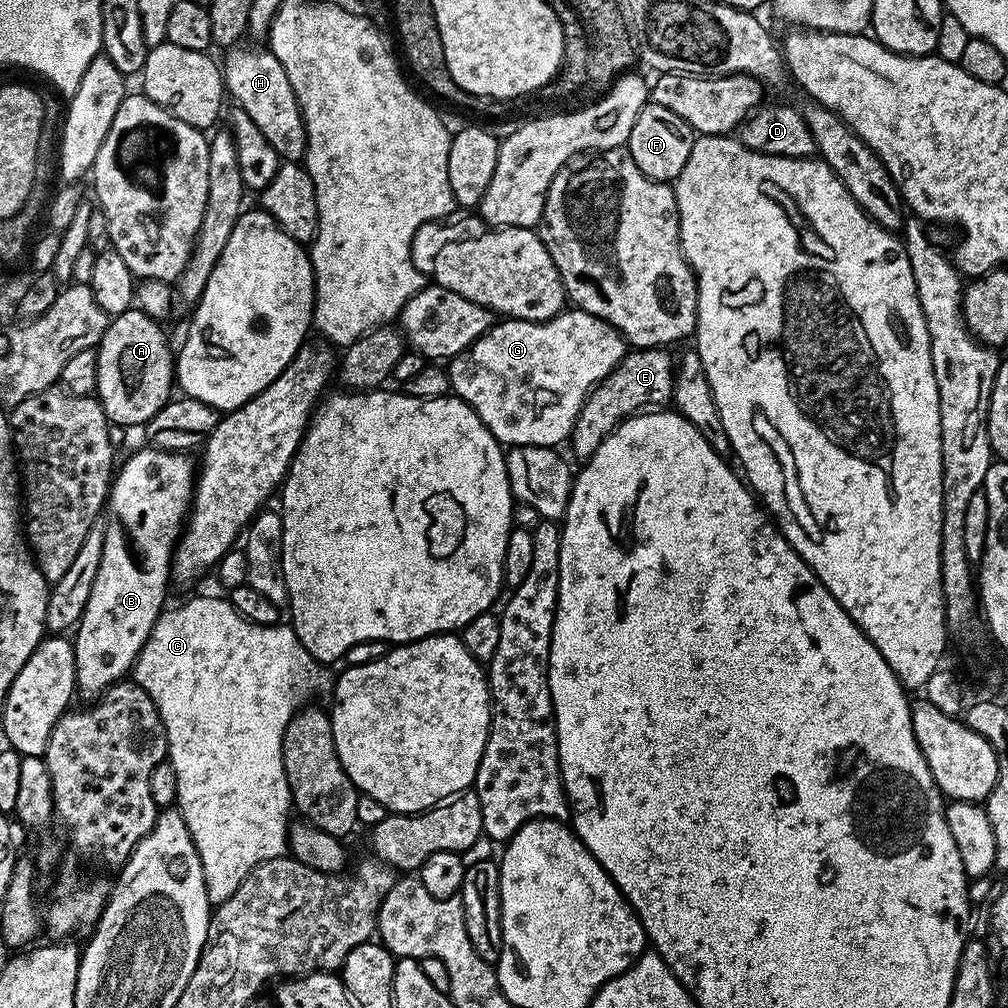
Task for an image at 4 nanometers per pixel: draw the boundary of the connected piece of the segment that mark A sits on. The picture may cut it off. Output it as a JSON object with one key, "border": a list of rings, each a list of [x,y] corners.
{"border":[[[135,306],[108,321],[108,329],[96,348],[98,386],[95,395],[113,425],[143,426],[173,395],[174,348],[168,345],[168,336],[160,328],[163,328],[161,321],[152,320]]]}

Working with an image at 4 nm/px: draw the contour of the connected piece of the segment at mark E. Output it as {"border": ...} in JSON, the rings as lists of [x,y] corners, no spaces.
{"border":[[[663,347],[638,348],[629,351],[620,359],[620,364],[614,371],[589,392],[574,422],[570,437],[572,452],[580,462],[589,460],[598,450],[598,446],[602,446],[605,438],[623,420],[645,411],[649,406],[664,406],[671,401],[676,374],[674,356],[668,352],[671,351]]]}

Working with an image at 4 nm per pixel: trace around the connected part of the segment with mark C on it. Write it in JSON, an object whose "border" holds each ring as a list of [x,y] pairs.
{"border":[[[196,596],[193,600],[185,602],[181,608],[173,612],[165,611],[156,619],[154,630],[150,638],[142,646],[140,656],[134,665],[135,683],[141,684],[150,694],[150,698],[156,703],[158,714],[164,723],[166,738],[168,739],[167,763],[172,765],[176,775],[176,804],[180,809],[182,818],[190,830],[190,838],[194,838],[194,846],[198,850],[198,858],[202,858],[202,870],[206,878],[206,890],[208,899],[213,905],[221,904],[262,862],[273,860],[288,852],[288,811],[293,811],[292,791],[288,785],[288,775],[284,769],[284,755],[282,754],[282,738],[286,734],[286,726],[292,721],[293,716],[309,703],[311,696],[319,692],[327,693],[333,687],[334,680],[330,675],[324,673],[325,665],[314,659],[310,650],[302,646],[298,634],[287,623],[281,622],[262,626],[255,624],[243,616],[234,605],[231,599],[219,600],[216,596]]]}

